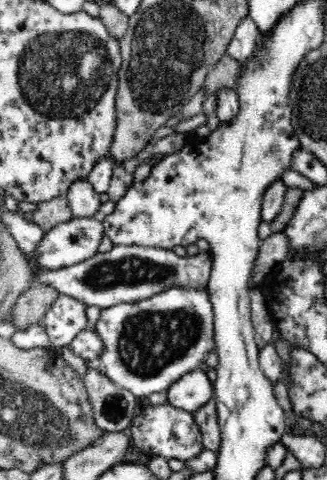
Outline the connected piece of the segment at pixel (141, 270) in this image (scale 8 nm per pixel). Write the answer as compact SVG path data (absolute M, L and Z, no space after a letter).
M114 245L107 253L98 253L82 263L58 270L37 269L36 284L50 284L86 306L108 309L118 303L134 303L160 295L166 289L205 289L209 278L207 253L177 255L173 250Z

